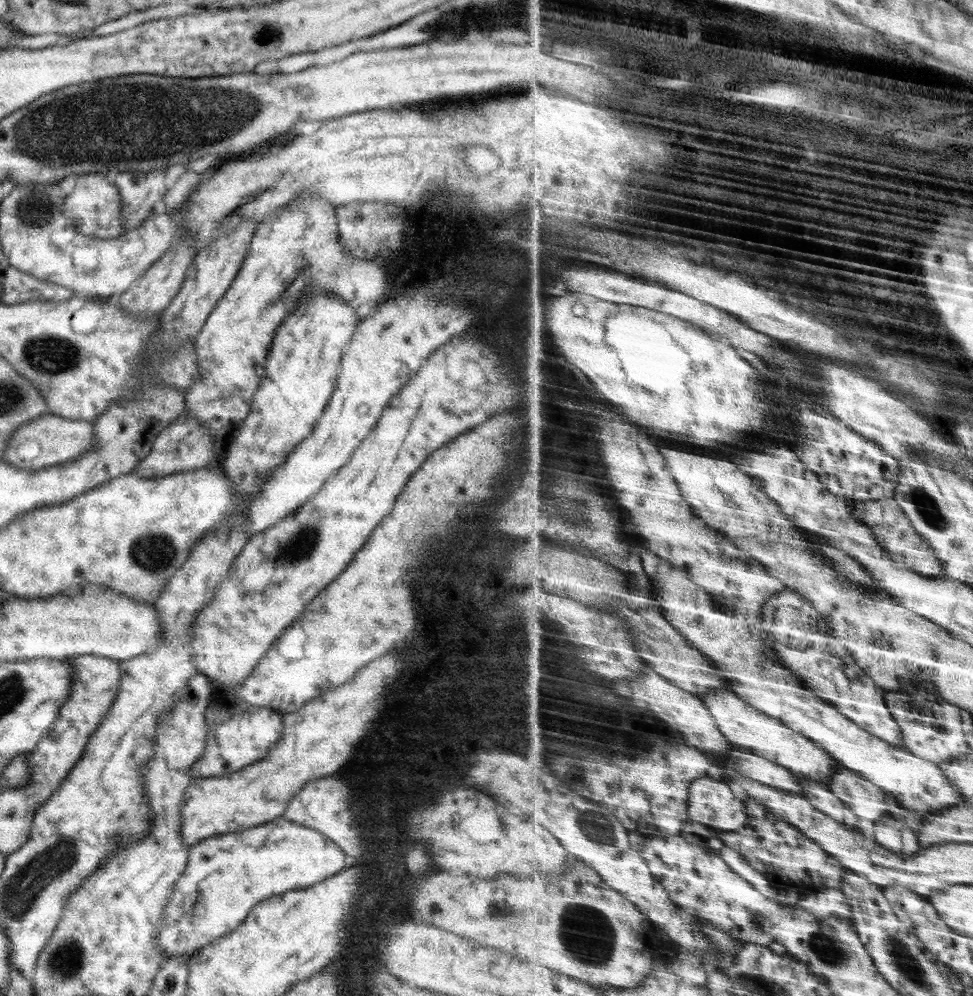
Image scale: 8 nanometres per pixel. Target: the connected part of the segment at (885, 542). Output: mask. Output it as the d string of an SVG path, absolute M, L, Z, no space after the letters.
M880 498L872 502L850 500L850 506L854 510L854 515L872 528L876 540L886 548L887 555L894 561L929 577L947 577L944 562L940 560L931 543L919 533L907 512L895 498Z

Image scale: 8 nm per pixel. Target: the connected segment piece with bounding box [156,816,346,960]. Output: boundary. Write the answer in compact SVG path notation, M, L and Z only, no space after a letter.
M283 816L276 818L276 821L262 826L252 826L242 832L228 832L228 834L206 838L187 852L186 868L176 881L172 897L166 905L163 921L156 931L156 944L160 946L160 952L164 950L165 960L178 958L178 956L184 956L184 958L196 956L204 946L218 942L220 938L241 926L248 912L258 902L288 890L308 888L312 884L338 874L346 866L344 856L334 842L317 830L288 821Z

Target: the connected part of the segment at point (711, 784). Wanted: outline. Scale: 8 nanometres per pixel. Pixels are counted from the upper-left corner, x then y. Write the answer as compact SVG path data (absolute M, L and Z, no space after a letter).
M720 779L696 780L691 787L689 819L726 832L744 829L750 822L747 803Z

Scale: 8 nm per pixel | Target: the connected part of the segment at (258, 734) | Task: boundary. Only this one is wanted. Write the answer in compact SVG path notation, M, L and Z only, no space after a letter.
M216 697L208 703L204 713L208 736L202 757L192 765L188 772L192 777L222 778L259 761L268 749L280 740L283 717L270 708L252 706L240 698Z

